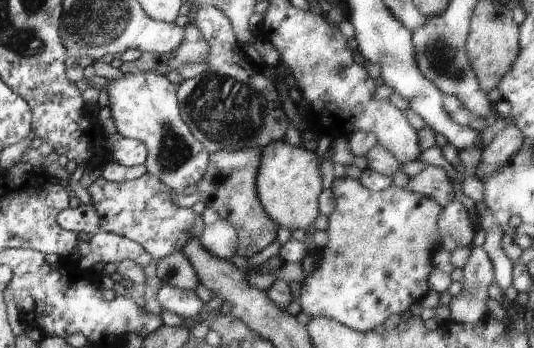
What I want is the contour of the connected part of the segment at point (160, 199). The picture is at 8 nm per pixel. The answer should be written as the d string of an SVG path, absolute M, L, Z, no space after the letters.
M150 173L129 181L109 181L100 175L87 190L98 213L101 230L139 242L156 262L182 251L191 238L199 237L207 228L202 216L176 203L170 196L171 189Z

